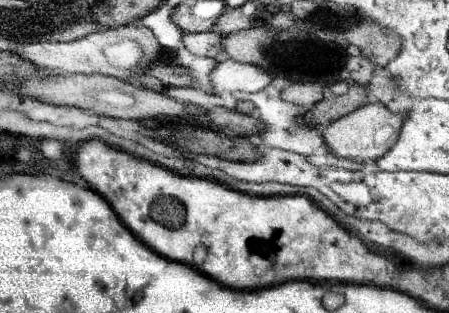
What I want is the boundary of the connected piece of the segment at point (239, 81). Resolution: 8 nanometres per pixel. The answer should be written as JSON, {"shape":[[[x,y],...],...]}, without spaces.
{"shape":[[[225,60],[221,64],[217,64],[217,68],[211,74],[211,82],[213,82],[213,90],[215,92],[259,92],[263,88],[267,88],[269,84],[273,84],[275,76],[255,64],[243,64],[237,60]]]}

